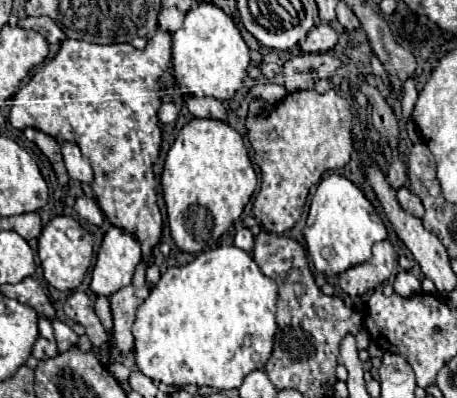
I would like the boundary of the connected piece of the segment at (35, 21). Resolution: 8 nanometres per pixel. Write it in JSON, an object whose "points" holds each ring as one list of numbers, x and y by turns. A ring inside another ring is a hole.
{"points":[[25,16,25,18,19,20,19,26,21,28,33,28,33,30,37,30,49,44,59,44,59,42,65,40,63,30,49,16,39,16,39,18]]}

